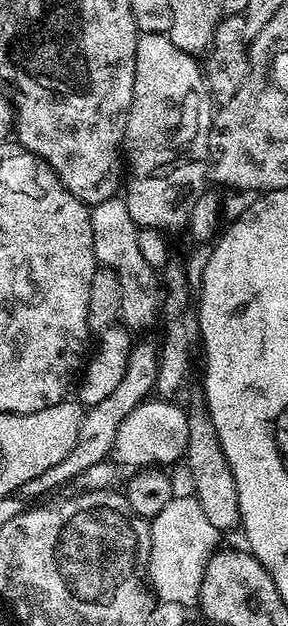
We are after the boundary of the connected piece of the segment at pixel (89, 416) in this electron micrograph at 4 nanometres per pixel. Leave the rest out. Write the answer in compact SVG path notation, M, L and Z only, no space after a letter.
M141 342L138 344L138 346L136 343L136 345L134 345L132 349L130 349L125 359L125 371L123 372L123 376L121 377L121 386L119 388L115 388L115 392L111 392L111 396L107 396L107 400L99 400L99 404L95 404L94 406L88 407L88 409L84 411L85 419L83 417L80 419L79 425L76 429L77 443L75 444L75 448L71 448L67 452L67 456L63 456L63 460L59 460L58 462L48 463L48 465L46 465L45 467L44 472L41 474L37 474L35 476L35 480L31 483L31 490L34 490L34 492L37 494L46 493L45 495L48 495L50 492L53 492L53 491L48 492L48 490L53 490L56 488L56 486L65 486L68 484L68 482L72 483L78 476L80 476L80 474L83 473L83 471L85 471L87 468L91 468L91 464L99 464L100 462L104 462L106 461L106 459L110 457L110 455L112 455L113 445L115 444L115 432L119 432L119 424L123 424L123 420L127 420L127 416L131 416L131 412L136 408L136 406L140 404L140 402L146 401L146 399L148 399L150 395L154 393L155 387L157 385L157 359L158 357L159 357L159 350L158 350L158 347L154 345L154 343L153 343L153 346L149 342Z

